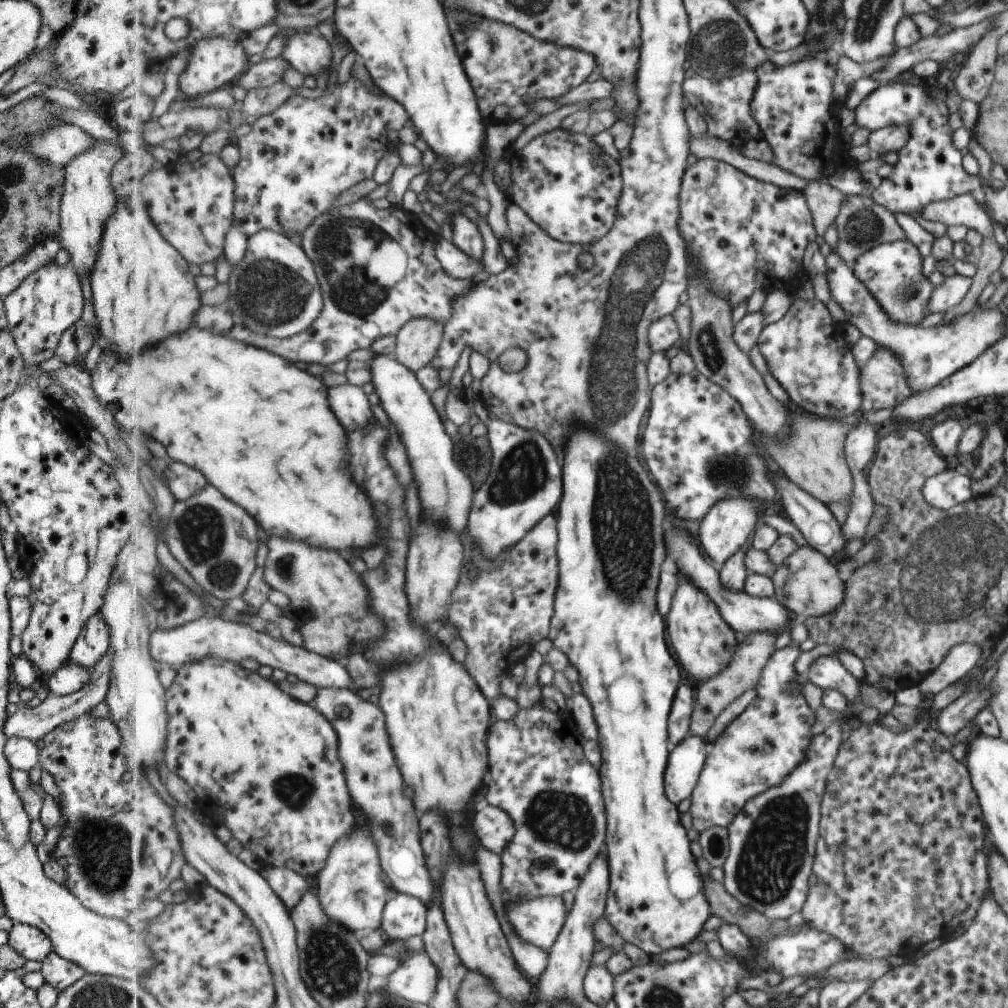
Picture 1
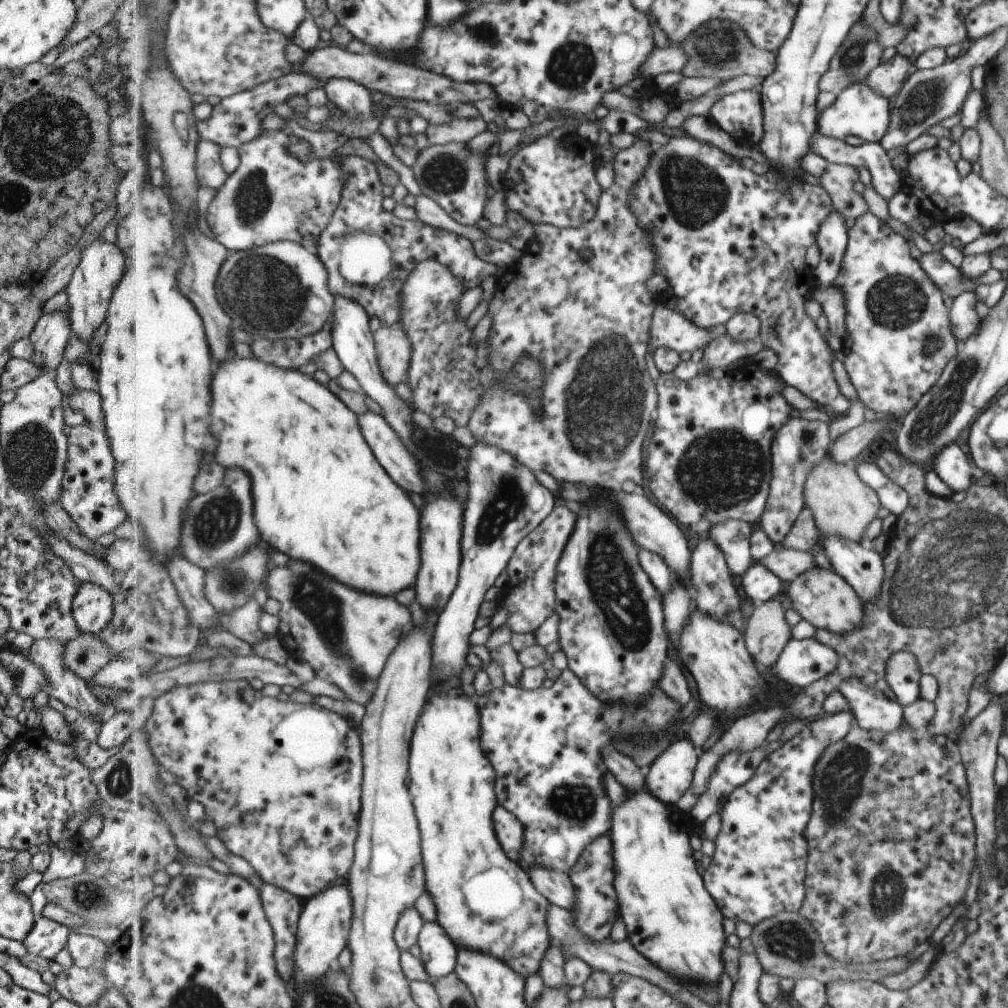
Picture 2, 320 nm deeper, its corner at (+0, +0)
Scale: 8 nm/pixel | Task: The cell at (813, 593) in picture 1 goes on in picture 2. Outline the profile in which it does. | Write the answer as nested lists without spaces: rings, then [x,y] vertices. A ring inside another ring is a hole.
[[[815,566],[797,576],[788,591],[787,596],[793,602],[795,612],[817,629],[841,635],[849,631],[854,632],[855,628],[863,624],[865,610],[861,610],[861,602],[855,596],[856,592],[853,592],[849,582],[837,573]]]

